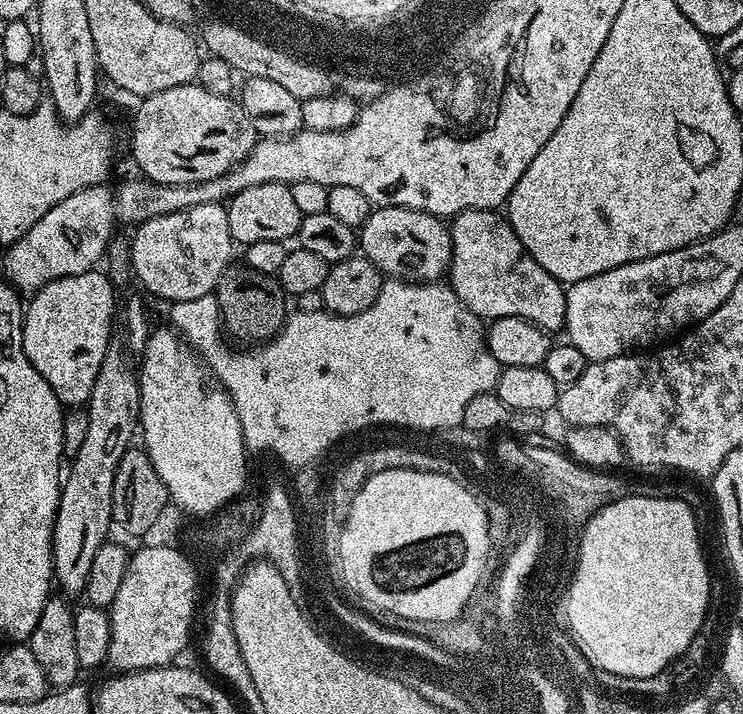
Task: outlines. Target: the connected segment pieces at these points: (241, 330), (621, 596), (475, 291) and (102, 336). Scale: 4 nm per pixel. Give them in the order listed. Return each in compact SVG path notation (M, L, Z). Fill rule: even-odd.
M233 262L228 265L228 269L218 278L214 295L218 302L218 306L220 307L220 318L223 331L227 333L233 341L235 341L234 339L252 340L248 342L271 340L286 319L286 311L284 312L286 293L280 284L279 279L270 274L262 274L262 270L254 270L243 262Z
M629 494L612 504L599 509L587 520L584 535L583 564L580 565L579 579L572 591L571 617L572 625L580 635L581 644L597 663L611 668L616 675L628 679L646 679L658 675L660 671L675 662L687 647L691 639L698 635L704 624L704 617L709 611L709 601L713 599L712 584L708 581L708 564L704 561L704 552L700 549L700 532L696 529L696 516L684 498L644 497L641 494Z
M468 208L451 217L446 280L463 304L484 322L513 316L556 334L568 319L565 285L534 262L507 219L490 208Z
M103 271L74 274L51 280L27 301L24 309L26 358L46 378L50 390L64 406L84 406L92 397L94 378L106 358L112 336L112 315L117 315L116 292Z

